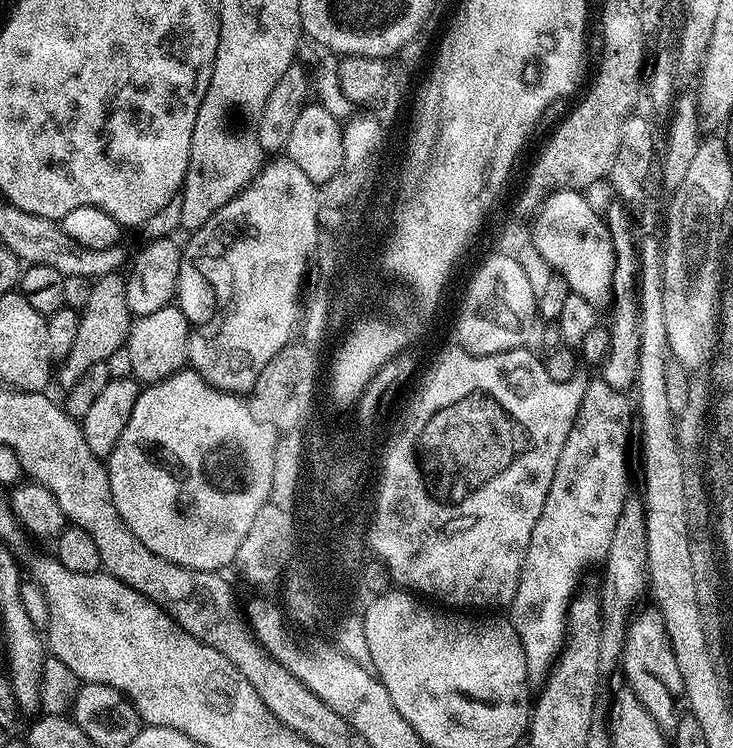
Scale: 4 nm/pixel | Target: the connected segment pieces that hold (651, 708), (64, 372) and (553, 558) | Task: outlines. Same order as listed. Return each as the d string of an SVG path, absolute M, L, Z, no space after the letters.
M654 606L642 609L636 617L633 615L627 621L624 650L618 664L624 667L627 687L640 699L658 726L674 730L682 715L681 709L676 709L676 703L684 700L682 673L678 670L678 661L674 658L674 650L666 634L666 622L662 622L662 614Z
M120 274L101 276L93 283L90 290L90 302L86 302L84 308L79 309L80 325L78 326L78 338L74 338L74 346L70 346L70 354L65 360L59 361L58 380L64 390L74 387L82 374L104 361L108 361L114 350L125 347L128 342L128 331L134 319L128 309L126 294L124 293L125 277Z
M601 378L588 381L588 389L582 398L581 408L570 426L566 446L562 446L562 458L558 458L558 470L554 470L554 482L550 482L550 494L546 494L546 506L530 536L524 565L514 602L510 605L510 623L522 638L522 650L526 650L526 668L529 681L540 682L547 677L556 663L556 657L564 645L568 624L568 605L577 595L580 574L592 562L603 561L610 549L614 526L622 514L623 504L630 497L628 491L628 431L634 428L634 404L628 392L619 392Z

